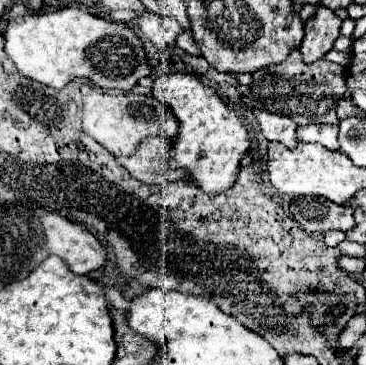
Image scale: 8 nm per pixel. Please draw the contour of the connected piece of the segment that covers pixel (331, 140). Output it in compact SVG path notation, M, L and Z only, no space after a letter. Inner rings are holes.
M329 124L297 126L297 140L299 142L317 142L329 150L339 150L337 130L339 130L337 126L329 126Z

